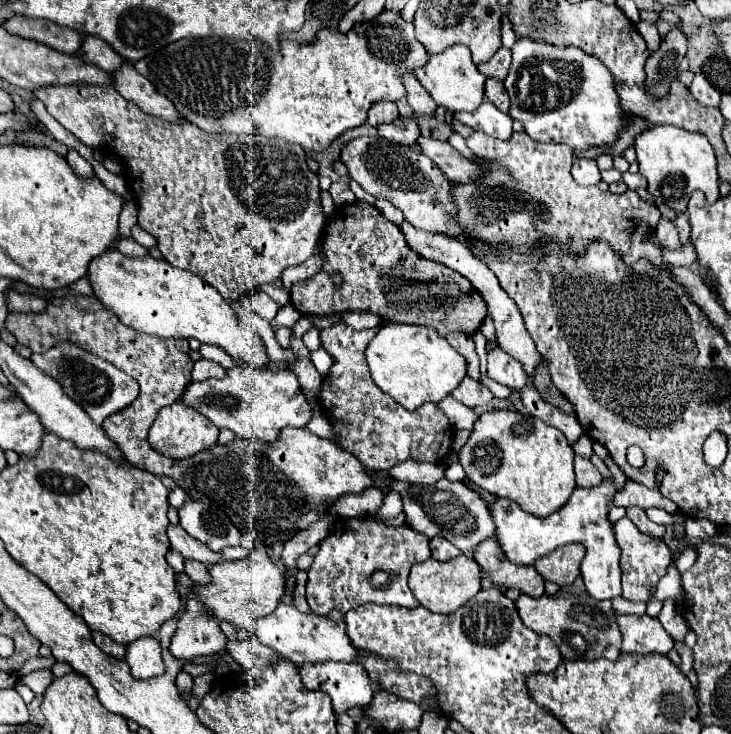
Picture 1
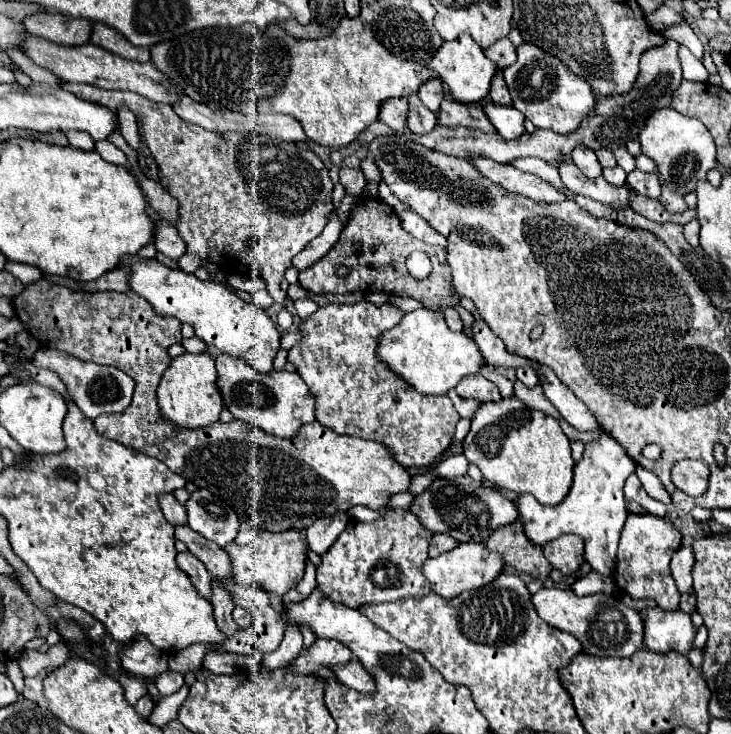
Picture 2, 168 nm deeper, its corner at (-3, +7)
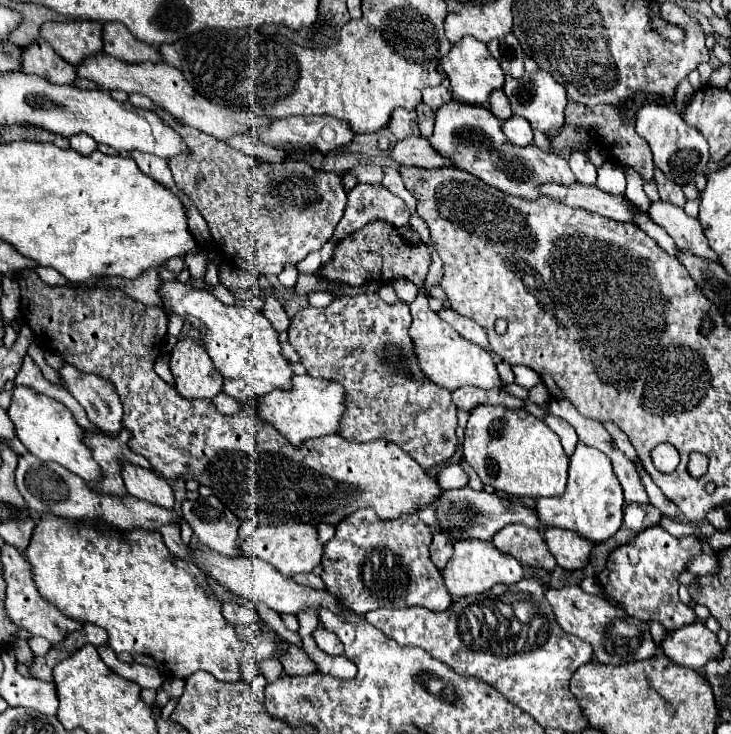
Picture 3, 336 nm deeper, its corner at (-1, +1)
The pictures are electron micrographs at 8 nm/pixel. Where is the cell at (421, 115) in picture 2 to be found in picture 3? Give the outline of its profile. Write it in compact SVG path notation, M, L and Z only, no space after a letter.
M427 104L417 106L417 116L419 116L419 130L423 138L429 138L433 134L433 124L435 124L435 112Z

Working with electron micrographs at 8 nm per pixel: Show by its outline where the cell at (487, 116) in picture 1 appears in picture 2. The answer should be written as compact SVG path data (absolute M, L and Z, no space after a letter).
M489 102L489 104L483 106L483 112L487 114L489 122L495 126L495 130L505 140L517 138L517 136L521 136L525 132L523 130L523 120L525 118L513 106L497 106L497 104Z

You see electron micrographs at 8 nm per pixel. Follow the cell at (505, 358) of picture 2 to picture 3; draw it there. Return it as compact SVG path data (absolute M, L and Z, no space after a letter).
M441 308L441 310L437 312L437 316L439 316L443 322L447 322L449 326L453 326L463 338L467 338L467 340L471 340L471 342L483 346L485 350L489 348L487 334L485 334L485 330L483 330L477 322L471 322L469 318L457 314L457 312L451 310L451 308Z

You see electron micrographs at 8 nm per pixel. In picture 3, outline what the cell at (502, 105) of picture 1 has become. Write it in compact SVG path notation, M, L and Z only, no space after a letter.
M495 90L495 92L491 94L491 98L489 98L489 108L491 108L491 112L493 112L499 120L507 120L507 118L513 116L511 106L509 106L507 96L503 94L503 90Z

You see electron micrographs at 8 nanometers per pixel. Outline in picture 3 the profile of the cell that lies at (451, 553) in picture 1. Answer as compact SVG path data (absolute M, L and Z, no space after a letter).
M435 534L429 550L431 550L431 560L435 562L435 566L443 570L447 560L451 558L451 540L445 534Z

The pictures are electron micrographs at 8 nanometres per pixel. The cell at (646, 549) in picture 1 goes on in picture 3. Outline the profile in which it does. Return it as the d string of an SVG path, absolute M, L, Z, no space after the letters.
M651 526L645 532L637 534L633 542L615 548L609 554L607 568L597 576L597 582L603 588L607 600L615 600L617 608L627 612L633 618L643 622L659 622L667 632L673 632L681 626L699 622L693 608L681 602L679 590L679 574L685 572L685 564L701 554L701 542L693 536L675 538L661 526Z

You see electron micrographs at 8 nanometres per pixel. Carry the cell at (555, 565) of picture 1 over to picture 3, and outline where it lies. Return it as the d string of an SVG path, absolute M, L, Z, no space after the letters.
M547 528L545 542L549 546L549 552L555 556L557 564L565 570L583 568L593 548L591 540L583 538L581 534L575 534L573 530L563 528Z

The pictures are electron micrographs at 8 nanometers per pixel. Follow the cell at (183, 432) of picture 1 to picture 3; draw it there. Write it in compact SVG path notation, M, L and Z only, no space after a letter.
M179 338L179 342L175 344L173 352L171 352L171 372L175 376L177 382L177 392L185 398L213 398L221 392L223 386L223 376L219 374L219 370L215 370L213 360L209 358L209 354L205 352L203 344L199 340L193 338Z

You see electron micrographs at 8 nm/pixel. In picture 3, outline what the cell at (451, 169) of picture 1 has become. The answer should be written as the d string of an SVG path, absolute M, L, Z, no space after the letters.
M573 182L569 186L551 184L551 186L545 186L541 194L549 198L561 198L561 202L567 202L567 206L579 206L599 216L605 216L617 222L629 222L629 224L633 224L635 214L639 210L633 202L627 200L627 196L609 194L601 190L597 184L589 184L589 186L579 182Z

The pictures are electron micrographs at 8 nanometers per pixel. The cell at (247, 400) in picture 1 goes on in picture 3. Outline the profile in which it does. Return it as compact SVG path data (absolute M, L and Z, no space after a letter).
M309 374L293 376L293 390L273 390L267 396L261 396L257 406L265 422L275 426L291 444L303 446L307 440L339 432L345 414L345 388L339 382L327 382Z

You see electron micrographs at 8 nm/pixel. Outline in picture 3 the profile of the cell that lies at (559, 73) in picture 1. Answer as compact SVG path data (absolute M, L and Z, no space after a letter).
M539 70L537 74L525 72L523 78L519 78L519 80L515 80L515 78L511 78L511 76L505 76L503 92L507 94L507 98L509 98L509 102L511 102L513 114L527 118L533 130L545 132L545 130L549 130L549 128L559 130L559 128L563 126L563 122L565 122L563 110L565 110L565 106L567 106L567 94L565 94L563 86L559 86L559 82L555 82L555 80L551 78L551 74L547 74L545 70Z

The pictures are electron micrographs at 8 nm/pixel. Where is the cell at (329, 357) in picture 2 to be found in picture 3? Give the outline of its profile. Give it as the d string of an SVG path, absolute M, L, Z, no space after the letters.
M357 294L335 298L327 308L301 308L289 328L289 342L301 356L301 364L309 376L343 382L347 390L347 414L343 416L339 434L353 442L371 442L377 438L395 442L411 454L425 470L449 460L457 448L457 408L453 406L451 392L431 382L419 368L415 348L409 336L411 314L405 302L387 304L379 294Z

